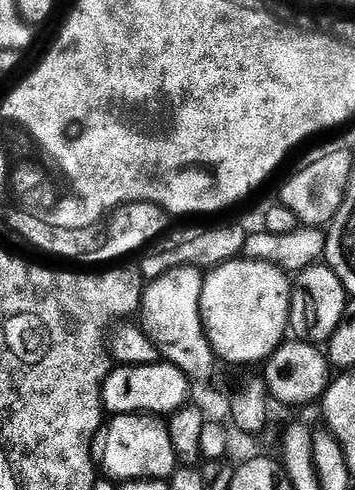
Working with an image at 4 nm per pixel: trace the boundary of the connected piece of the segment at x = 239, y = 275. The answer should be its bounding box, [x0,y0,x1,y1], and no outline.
[200,258,292,364]

